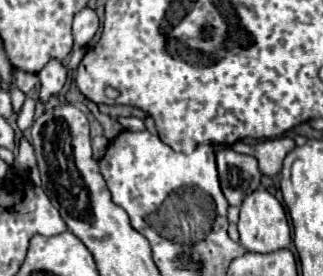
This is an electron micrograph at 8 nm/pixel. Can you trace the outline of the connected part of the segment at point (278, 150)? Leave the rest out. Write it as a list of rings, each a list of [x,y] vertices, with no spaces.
[[[290,136],[274,138],[274,140],[262,140],[254,144],[254,158],[258,160],[258,168],[266,176],[276,176],[282,170],[284,156],[294,148],[294,140]]]

